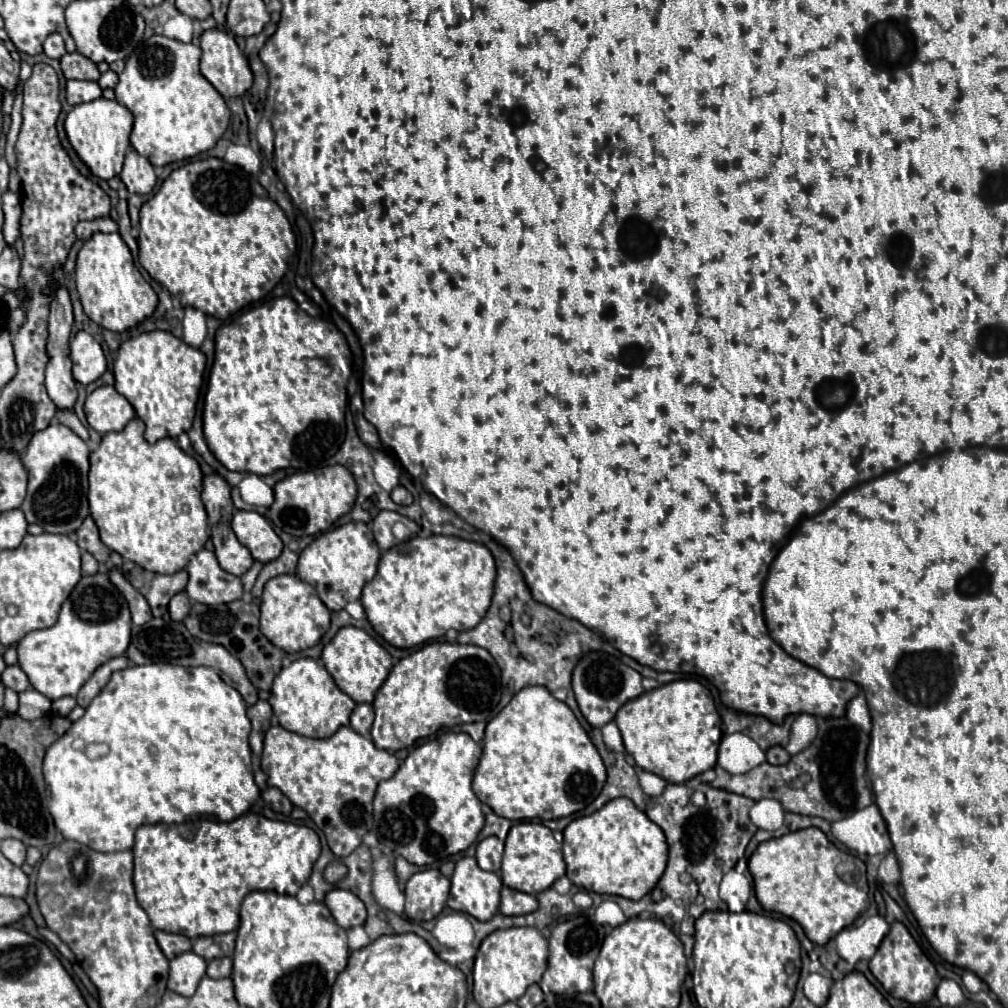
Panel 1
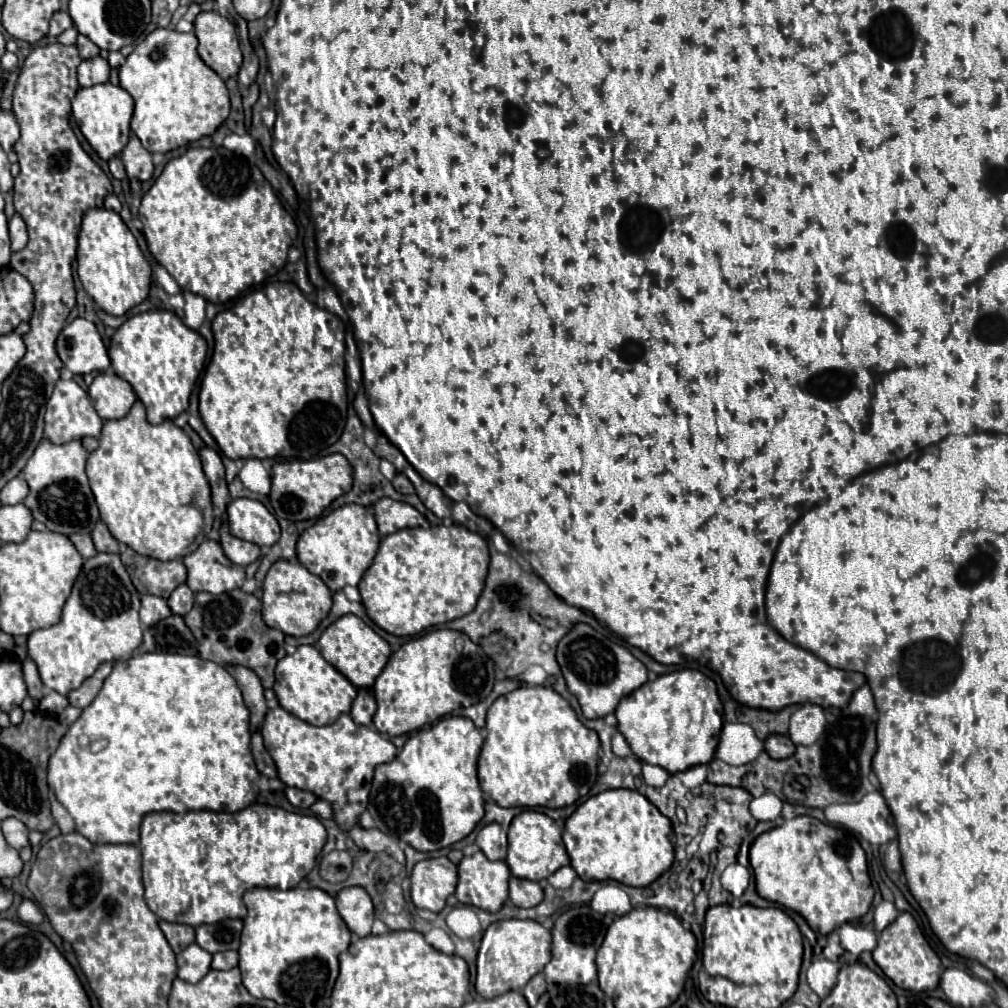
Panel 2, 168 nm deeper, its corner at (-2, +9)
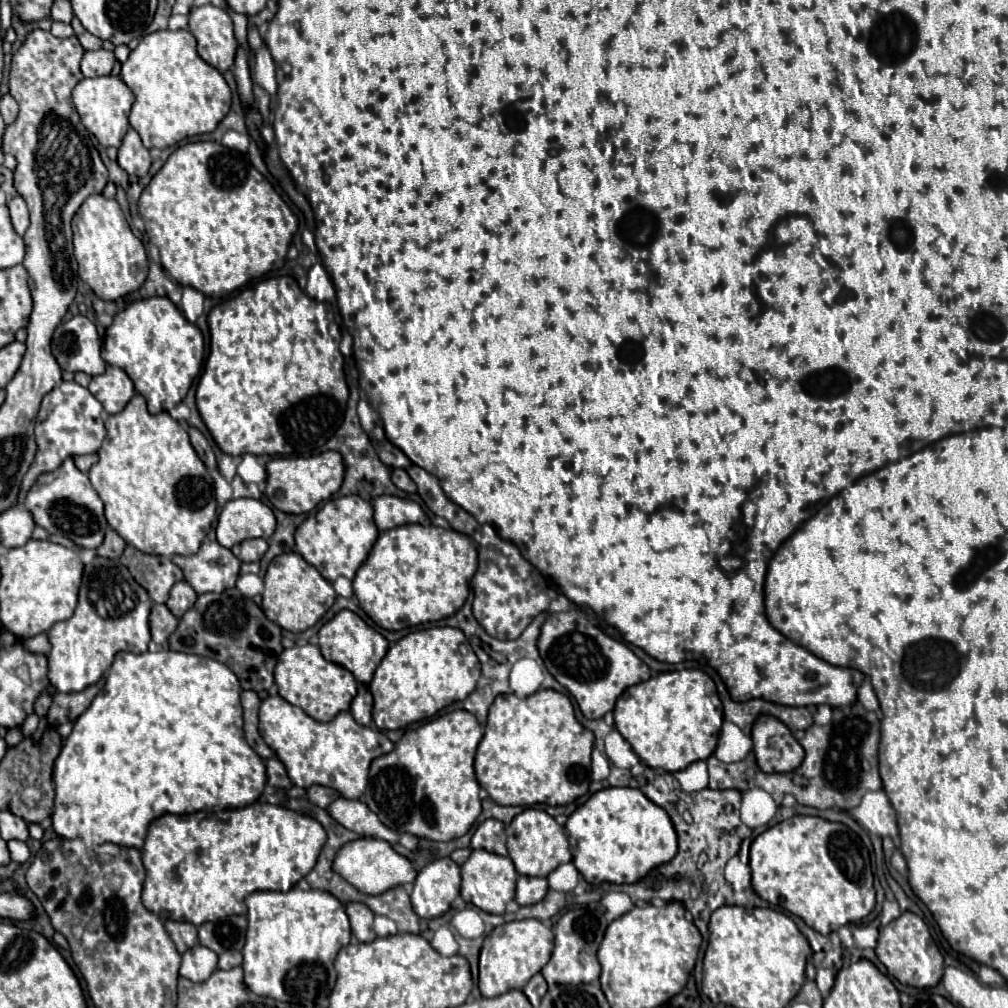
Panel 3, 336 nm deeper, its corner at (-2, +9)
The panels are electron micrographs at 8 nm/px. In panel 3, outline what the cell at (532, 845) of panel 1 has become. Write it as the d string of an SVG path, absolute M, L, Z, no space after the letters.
M527 808L513 818L513 822L507 828L507 850L509 858L515 864L515 870L523 876L545 878L557 866L571 862L571 850L563 828L553 820L553 816L539 808Z

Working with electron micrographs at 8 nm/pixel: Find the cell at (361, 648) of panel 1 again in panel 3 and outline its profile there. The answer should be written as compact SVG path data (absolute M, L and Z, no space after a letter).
M341 610L335 618L331 618L327 624L321 626L317 636L319 636L319 648L321 648L323 658L347 668L355 676L355 680L365 682L365 684L371 682L375 668L379 666L379 662L383 660L383 656L387 654L387 648L389 648L389 642L377 630L367 626L351 610Z

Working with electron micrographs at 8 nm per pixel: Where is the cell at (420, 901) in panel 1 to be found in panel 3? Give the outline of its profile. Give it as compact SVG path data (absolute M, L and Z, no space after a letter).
M439 858L423 866L413 882L411 904L417 916L437 918L445 914L451 902L459 896L461 874L451 858Z

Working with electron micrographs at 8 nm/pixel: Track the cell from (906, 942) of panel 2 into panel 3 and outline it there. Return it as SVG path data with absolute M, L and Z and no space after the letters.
M903 912L897 920L889 922L879 930L879 942L875 954L881 960L881 964L887 968L889 976L913 988L933 988L939 984L943 976L943 968L945 968L943 956L935 946L925 922L913 912Z

